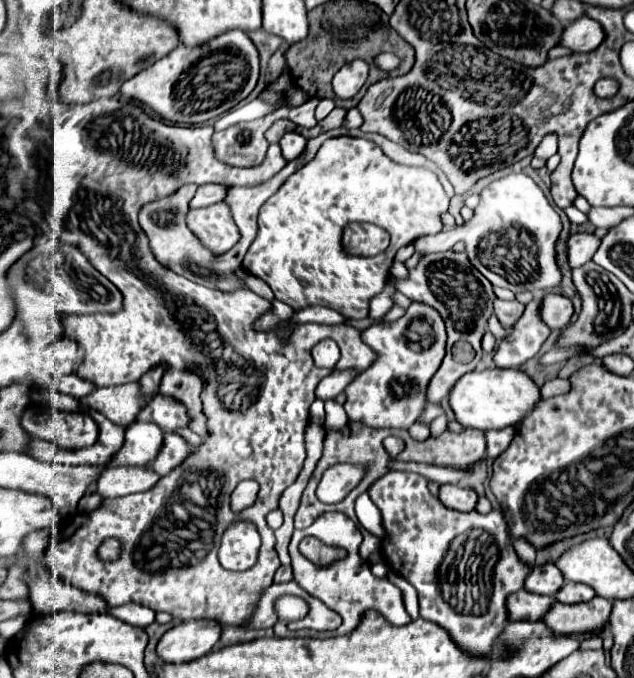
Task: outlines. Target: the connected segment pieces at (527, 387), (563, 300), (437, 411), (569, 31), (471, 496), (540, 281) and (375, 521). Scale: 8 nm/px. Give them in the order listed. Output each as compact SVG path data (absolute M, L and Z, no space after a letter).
M512 368L472 370L464 374L448 394L448 402L456 420L464 428L478 428L478 430L500 430L518 424L538 400L540 400L538 386L522 370L512 370Z
M546 294L540 302L540 318L548 328L564 328L574 314L572 302L562 294Z
M426 404L426 408L424 408L424 412L420 414L420 418L416 420L416 422L420 422L420 424L430 424L436 416L440 416L444 410L440 408L440 406L432 406L432 404Z
M582 16L564 28L558 44L570 48L572 52L592 52L602 44L602 40L604 40L602 26L596 20Z
M442 484L438 498L444 506L460 512L470 512L476 506L478 494L472 488L462 488L458 484Z
M508 174L490 182L480 192L472 220L448 232L424 236L414 242L420 254L450 250L456 242L466 244L466 254L476 270L480 270L494 286L516 292L546 290L560 284L562 274L556 266L554 242L560 234L560 216L548 204L542 190L526 174Z
M366 492L356 498L356 516L358 516L360 524L362 524L368 532L372 532L372 534L378 536L378 538L384 536L380 512L378 512L378 508L374 506L374 502L370 502L370 498L368 498Z

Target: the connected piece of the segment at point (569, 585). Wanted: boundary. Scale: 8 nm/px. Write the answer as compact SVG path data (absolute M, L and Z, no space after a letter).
M564 582L562 590L556 592L556 600L558 602L566 602L566 604L576 604L576 602L588 602L596 596L596 592L586 586L586 584L578 584L578 582Z

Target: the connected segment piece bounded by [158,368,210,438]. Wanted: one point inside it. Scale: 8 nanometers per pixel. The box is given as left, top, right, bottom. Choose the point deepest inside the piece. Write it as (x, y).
(184, 384)

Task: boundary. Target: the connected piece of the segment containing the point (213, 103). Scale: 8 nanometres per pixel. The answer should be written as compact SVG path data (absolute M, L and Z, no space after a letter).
M230 30L198 48L174 48L156 64L126 80L120 88L120 96L150 106L156 114L174 124L204 124L232 110L254 90L256 82L258 50L246 32Z

